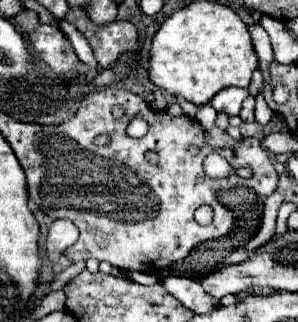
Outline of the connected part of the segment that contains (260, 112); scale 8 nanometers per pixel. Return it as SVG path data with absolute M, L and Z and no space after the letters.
M262 91L256 95L256 121L260 123L260 125L266 125L270 119L272 119L272 111L270 111L270 107L266 105L266 101L264 101L264 95L262 95Z

